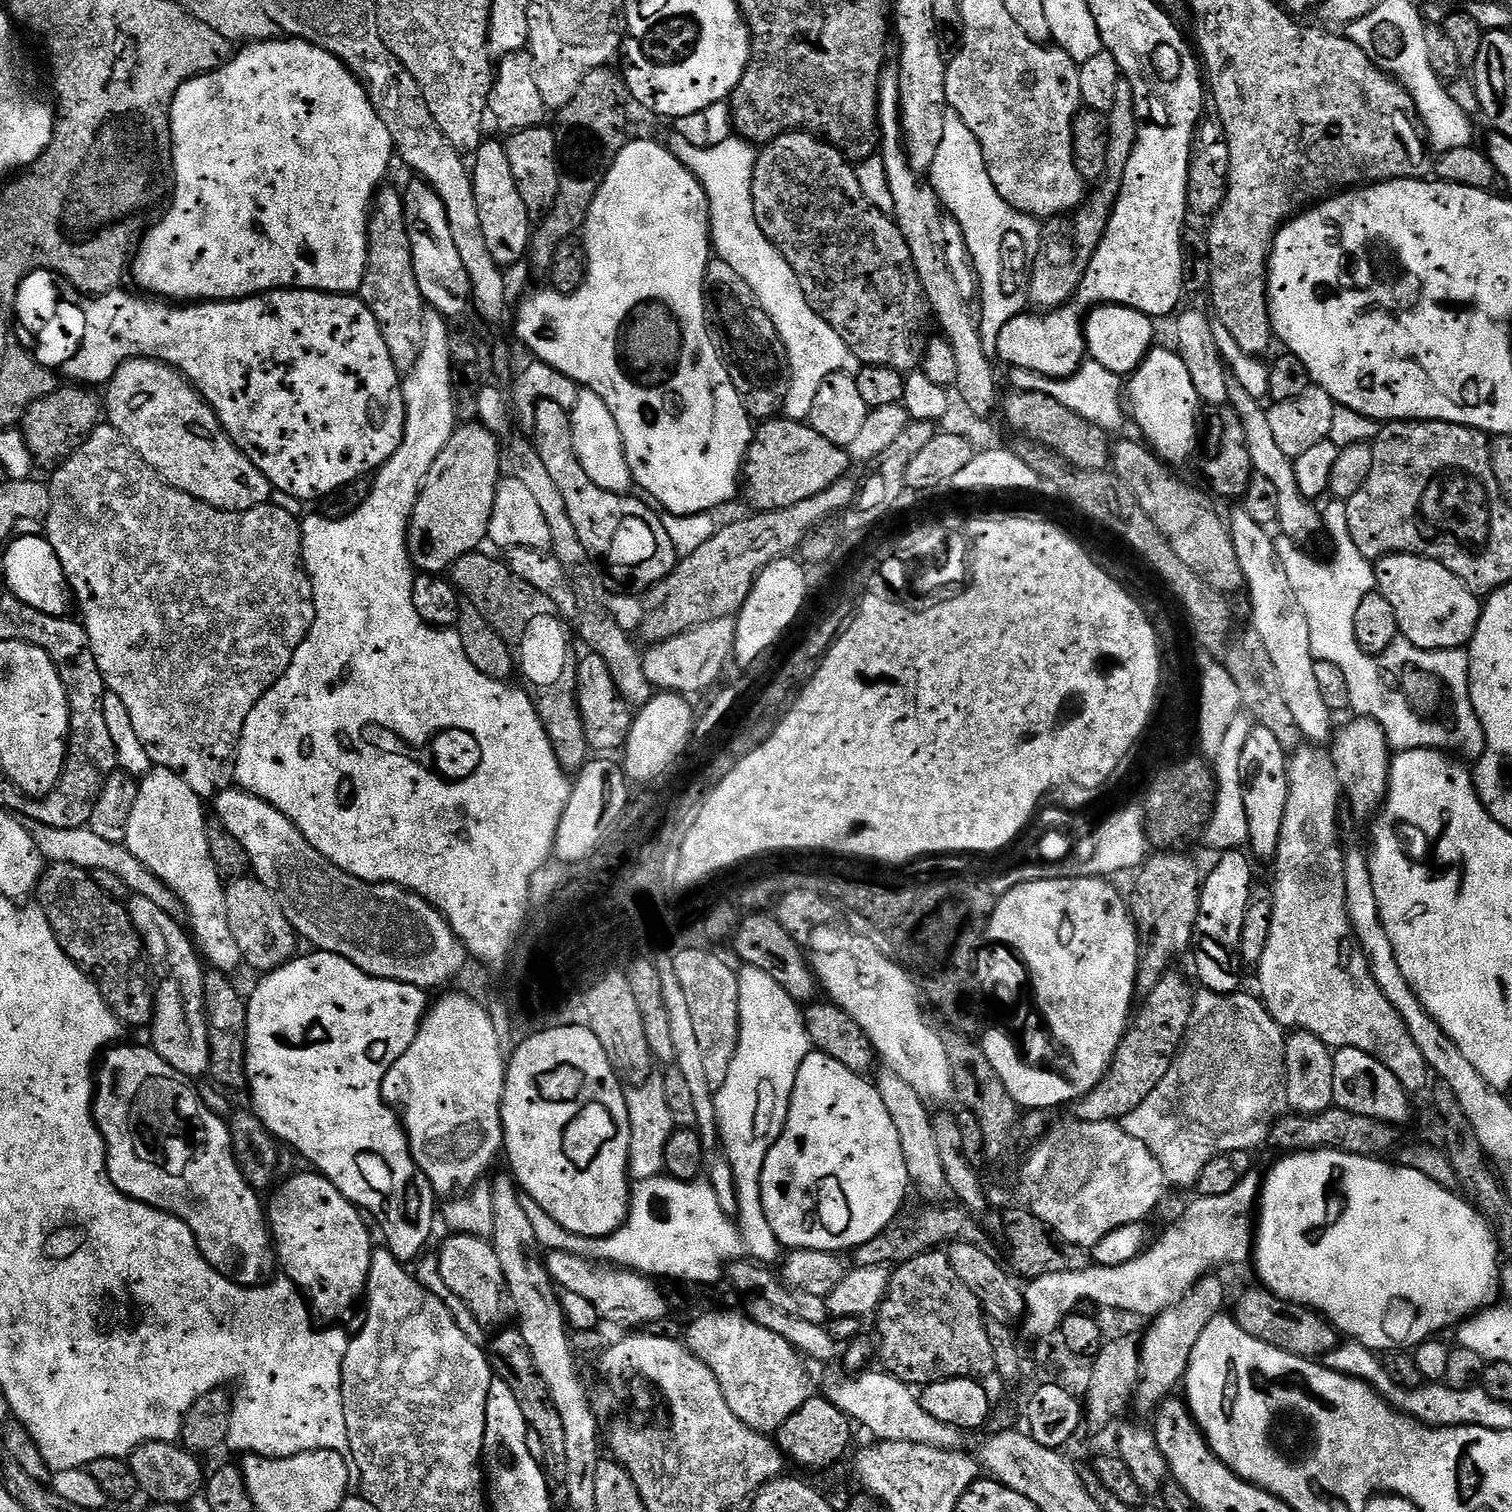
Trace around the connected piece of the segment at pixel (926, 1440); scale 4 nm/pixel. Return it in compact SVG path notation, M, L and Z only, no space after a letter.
M883 1370L868 1371L852 1374L849 1380L834 1381L826 1389L828 1401L834 1406L838 1406L838 1410L845 1412L848 1419L859 1427L861 1424L866 1431L873 1432L876 1435L873 1437L877 1441L914 1442L915 1444L929 1444L935 1448L949 1450L961 1447L961 1429L951 1428L930 1418L930 1414L926 1414L926 1410L922 1410L917 1393L909 1385L901 1382L896 1376L889 1376Z

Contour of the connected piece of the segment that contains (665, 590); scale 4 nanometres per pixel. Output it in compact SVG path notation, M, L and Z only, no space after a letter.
M845 478L834 482L834 486L826 486L822 494L806 498L806 502L794 502L794 506L773 512L756 512L725 528L724 525L717 527L710 542L683 557L676 569L647 593L642 636L652 644L660 644L706 622L735 617L760 572L770 566L770 562L791 557L818 525L833 519L835 512L851 509L856 503L857 491L857 481Z

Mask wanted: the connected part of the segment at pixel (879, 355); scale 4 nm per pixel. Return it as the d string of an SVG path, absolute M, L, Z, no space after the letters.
M788 132L769 141L759 151L756 165L752 171L752 201L754 202L754 218L758 222L762 234L766 234L766 238L779 250L782 258L786 258L786 262L790 262L790 270L794 270L794 274L798 278L798 286L802 286L802 294L806 298L806 302L831 326L834 334L838 334L838 338L842 338L842 342L846 342L846 346L850 346L850 350L859 358L861 365L886 366L905 374L917 371L923 365L930 339L930 333L928 333L930 307L911 258L910 246L907 245L906 238L903 237L902 230L899 229L895 219L887 211L884 213L879 208L881 205L872 201L864 193L864 186L858 182L856 177L856 168L837 148L807 132Z

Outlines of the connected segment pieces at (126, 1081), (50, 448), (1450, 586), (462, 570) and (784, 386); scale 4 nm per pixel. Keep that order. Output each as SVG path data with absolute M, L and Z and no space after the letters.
M121 1043L119 1046L112 1046L103 1053L102 1063L95 1073L96 1094L92 1101L92 1115L96 1118L96 1124L100 1128L100 1133L104 1139L104 1148L108 1152L108 1173L114 1182L114 1186L122 1194L134 1198L143 1204L149 1204L152 1208L157 1208L163 1212L169 1212L172 1216L177 1216L194 1234L198 1242L200 1252L227 1280L232 1280L235 1284L242 1284L246 1288L258 1288L269 1283L268 1280L275 1272L278 1272L278 1261L276 1259L276 1249L272 1242L272 1234L268 1227L268 1217L265 1205L260 1204L261 1193L252 1188L250 1182L243 1176L239 1162L236 1160L235 1151L232 1148L231 1130L226 1123L225 1117L222 1118L216 1112L204 1108L202 1101L196 1097L196 1092L191 1088L189 1081L174 1066L170 1066L159 1056L150 1046L135 1048L132 1044Z
M61 386L54 394L34 402L34 406L26 410L22 431L26 446L30 446L30 454L37 465L40 463L47 470L55 470L87 442L102 420L101 397L99 400L92 392L95 391L84 386Z
M1383 556L1374 564L1374 584L1394 609L1394 618L1398 618L1400 627L1399 635L1414 646L1431 652L1445 652L1451 648L1463 649L1472 643L1482 611L1481 597L1468 589L1453 572L1446 570L1446 566L1424 556Z
M477 550L458 558L450 569L450 579L456 585L457 592L467 603L473 604L494 626L494 630L506 642L506 646L513 654L519 653L522 641L526 640L526 630L536 618L550 618L554 622L562 619L558 606L542 594L542 590L534 590L530 582L522 582L518 574L511 572L503 559L495 560L487 556L484 550Z
M718 258L709 259L706 266L704 313L708 315L712 341L724 359L730 382L738 390L749 416L756 422L773 419L783 409L792 381L788 351L754 290L746 286L746 278Z

